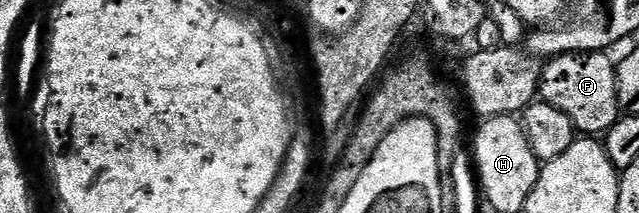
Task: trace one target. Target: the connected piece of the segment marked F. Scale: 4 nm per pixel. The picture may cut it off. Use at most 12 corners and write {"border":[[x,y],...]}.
{"border":[[607,52],[560,54],[538,97],[583,136],[621,117]]}

